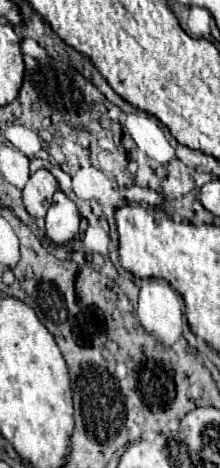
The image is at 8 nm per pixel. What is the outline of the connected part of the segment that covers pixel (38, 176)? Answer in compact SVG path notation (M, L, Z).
M39 169L37 173L33 173L27 185L23 187L23 205L29 211L29 215L45 217L55 189L57 179L47 169Z

